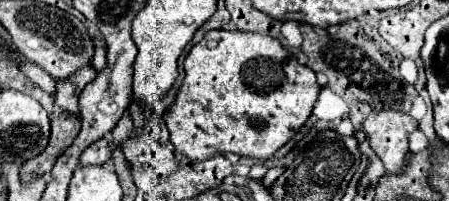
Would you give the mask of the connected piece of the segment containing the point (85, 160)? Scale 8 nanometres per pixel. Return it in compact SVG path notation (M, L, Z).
M101 138L83 150L83 154L79 156L79 166L103 166L109 160L111 160L111 146L105 138Z

